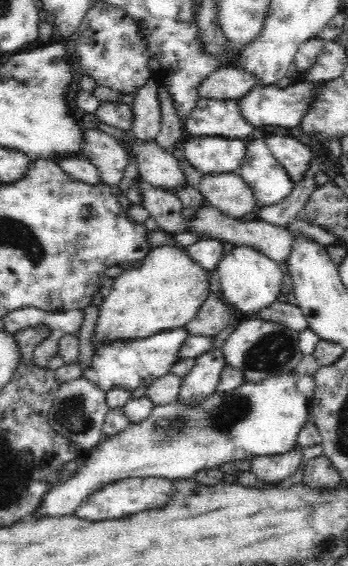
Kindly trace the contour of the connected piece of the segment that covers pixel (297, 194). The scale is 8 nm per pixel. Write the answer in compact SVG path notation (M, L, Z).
M318 157L312 158L311 166L304 174L304 179L293 185L291 194L279 203L260 207L256 218L286 229L290 224L299 222L299 213L305 208L311 193L316 189L313 178L319 172L319 168L322 168L322 164Z

